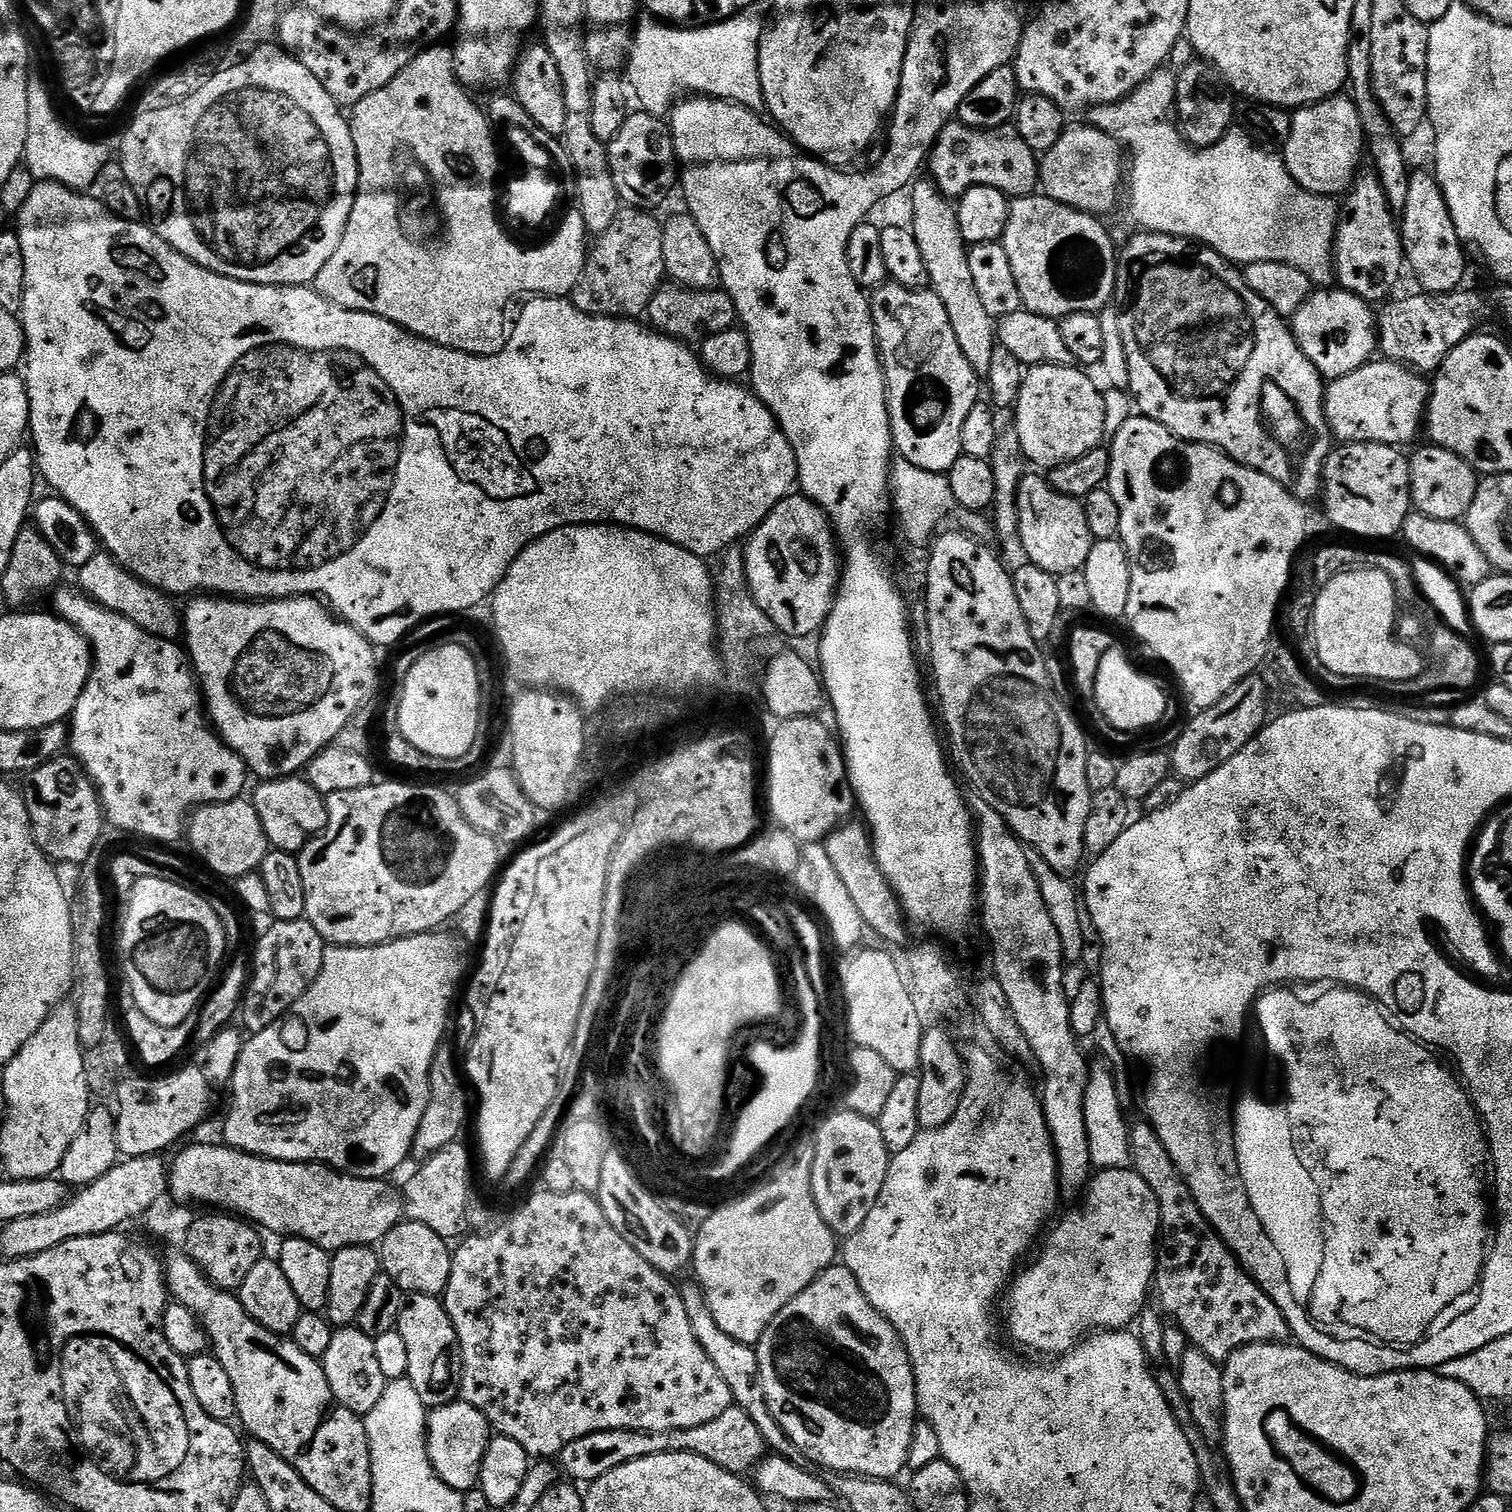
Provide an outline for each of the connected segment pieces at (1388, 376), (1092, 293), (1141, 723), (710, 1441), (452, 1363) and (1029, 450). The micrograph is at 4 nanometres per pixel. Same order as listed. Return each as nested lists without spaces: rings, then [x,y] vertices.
[[[1383,358],[1362,365],[1354,374],[1331,381],[1324,393],[1324,413],[1328,426],[1337,441],[1349,444],[1390,444],[1405,446],[1416,435],[1421,435],[1426,420],[1426,409],[1430,395],[1430,384],[1421,373],[1413,372],[1402,364],[1393,364]]]
[[[1043,194],[1022,196],[1011,201],[1002,243],[1010,258],[1014,279],[1018,282],[1018,290],[1027,311],[1039,316],[1059,318],[1083,312],[1099,314],[1113,303],[1116,294],[1118,244],[1112,241],[1103,222],[1103,219],[1091,212],[1080,212]]]
[[[1114,646],[1106,650],[1106,655],[1098,665],[1094,703],[1110,727],[1120,732],[1140,732],[1143,728],[1154,727],[1163,718],[1168,708],[1168,696],[1146,673],[1139,672],[1128,661],[1127,654],[1120,646]]]
[[[738,1406],[726,1409],[714,1422],[706,1422],[702,1426],[693,1428],[677,1428],[671,1432],[635,1432],[634,1430],[606,1430],[605,1432],[595,1432],[588,1434],[586,1438],[576,1438],[560,1451],[558,1457],[558,1468],[561,1473],[564,1472],[569,1481],[575,1482],[580,1486],[590,1486],[598,1478],[610,1474],[610,1470],[618,1470],[618,1466],[626,1466],[626,1462],[638,1462],[638,1458],[650,1458],[654,1454],[663,1452],[693,1452],[718,1466],[725,1468],[727,1472],[737,1474],[748,1474],[755,1469],[756,1465],[764,1459],[766,1455],[766,1445],[762,1438],[762,1432],[748,1414]]]
[[[413,1295],[407,1301],[396,1324],[395,1331],[402,1334],[406,1350],[410,1353],[407,1380],[418,1392],[425,1409],[441,1408],[457,1403],[460,1396],[460,1343],[454,1322],[444,1309],[443,1299],[435,1296]]]
[[[1038,364],[1025,371],[1022,390],[1018,394],[1014,409],[1016,415],[1014,431],[1018,434],[1018,442],[1022,442],[1024,459],[1029,465],[1037,464],[1038,467],[1044,468],[1040,470],[1051,470],[1071,460],[1082,458],[1088,451],[1093,451],[1105,443],[1104,392],[1087,375],[1091,376],[1087,371],[1076,366],[1063,368],[1049,364]]]

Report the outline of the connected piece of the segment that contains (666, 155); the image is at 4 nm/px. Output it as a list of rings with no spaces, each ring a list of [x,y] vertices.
[[[640,110],[629,115],[618,134],[607,145],[610,174],[614,174],[614,186],[618,186],[621,201],[629,208],[656,210],[656,207],[678,184],[678,161],[672,145],[669,125],[659,116],[649,116]]]

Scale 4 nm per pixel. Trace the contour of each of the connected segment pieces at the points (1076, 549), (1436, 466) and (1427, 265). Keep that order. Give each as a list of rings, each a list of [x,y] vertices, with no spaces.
[[[1025,475],[1018,486],[1019,547],[1024,548],[1027,563],[1046,570],[1052,576],[1060,577],[1068,571],[1083,569],[1086,558],[1094,543],[1090,526],[1086,526],[1083,503],[1073,496],[1067,496],[1051,487],[1043,475]]]
[[[1427,447],[1418,449],[1416,453],[1411,453],[1410,456],[1412,465],[1412,508],[1421,512],[1423,516],[1429,516],[1432,520],[1463,521],[1470,510],[1470,502],[1474,502],[1474,494],[1478,483],[1477,473],[1458,454],[1454,454],[1445,448]]]
[[[1431,171],[1416,172],[1410,175],[1410,194],[1406,198],[1406,210],[1399,221],[1400,237],[1404,242],[1404,258],[1409,273],[1416,275],[1416,280],[1423,291],[1432,294],[1455,292],[1461,287],[1464,272],[1470,268],[1470,262],[1464,257],[1466,245],[1460,239],[1454,226],[1454,218],[1450,218],[1450,206],[1446,206],[1446,194],[1442,194],[1442,186],[1436,181]]]

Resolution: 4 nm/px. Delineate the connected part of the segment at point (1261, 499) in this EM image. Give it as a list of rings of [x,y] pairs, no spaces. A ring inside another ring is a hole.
[[[1133,415],[1132,419],[1126,422],[1126,426],[1122,426],[1122,430],[1118,430],[1118,434],[1111,437],[1110,444],[1111,460],[1106,487],[1110,494],[1114,494],[1114,502],[1118,502],[1118,511],[1122,514],[1118,539],[1127,550],[1130,562],[1130,602],[1126,602],[1126,624],[1132,627],[1133,634],[1176,675],[1176,680],[1184,687],[1193,709],[1213,708],[1223,696],[1234,690],[1234,686],[1253,675],[1259,669],[1256,668],[1259,664],[1261,667],[1265,663],[1268,644],[1274,638],[1272,623],[1278,620],[1278,609],[1289,591],[1294,575],[1292,559],[1295,558],[1296,551],[1303,546],[1304,535],[1308,532],[1305,501],[1294,498],[1294,494],[1274,482],[1274,478],[1266,478],[1266,474],[1230,459],[1219,448],[1181,440],[1169,428],[1162,427],[1148,416]]]

